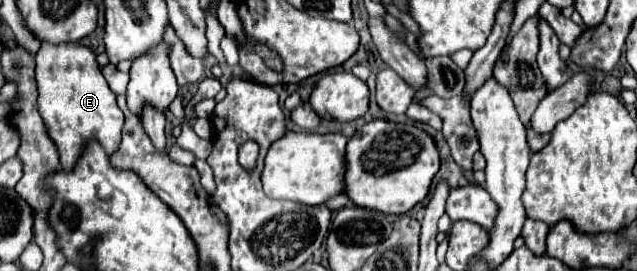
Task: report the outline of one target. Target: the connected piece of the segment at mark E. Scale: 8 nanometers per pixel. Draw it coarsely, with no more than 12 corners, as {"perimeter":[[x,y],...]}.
{"perimeter":[[42,42],[38,110],[64,170],[96,138],[120,144],[124,114],[96,52]]}

